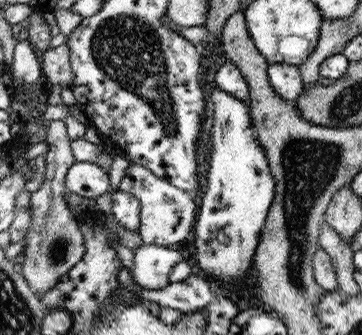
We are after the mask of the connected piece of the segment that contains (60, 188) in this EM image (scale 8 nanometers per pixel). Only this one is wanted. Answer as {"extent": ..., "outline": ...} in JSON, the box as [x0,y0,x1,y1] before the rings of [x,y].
{"extent":[20,121,86,297],"outline":[[[50,121],[46,134],[48,152],[45,155],[45,179],[40,189],[31,192],[29,206],[33,208],[32,222],[25,236],[24,263],[20,267],[24,280],[39,297],[46,290],[52,290],[52,286],[58,284],[60,277],[64,277],[86,253],[86,242],[77,215],[68,208],[64,199],[67,191],[65,176],[68,169],[77,161],[70,146],[71,138],[68,136],[66,123]]]}

